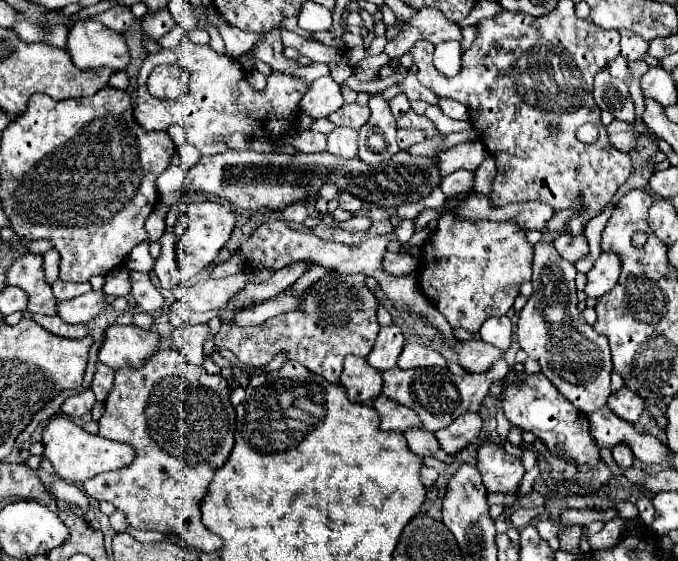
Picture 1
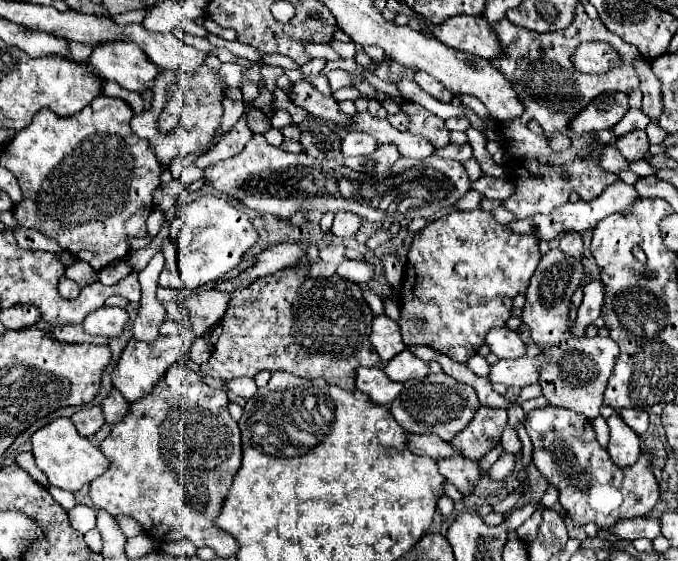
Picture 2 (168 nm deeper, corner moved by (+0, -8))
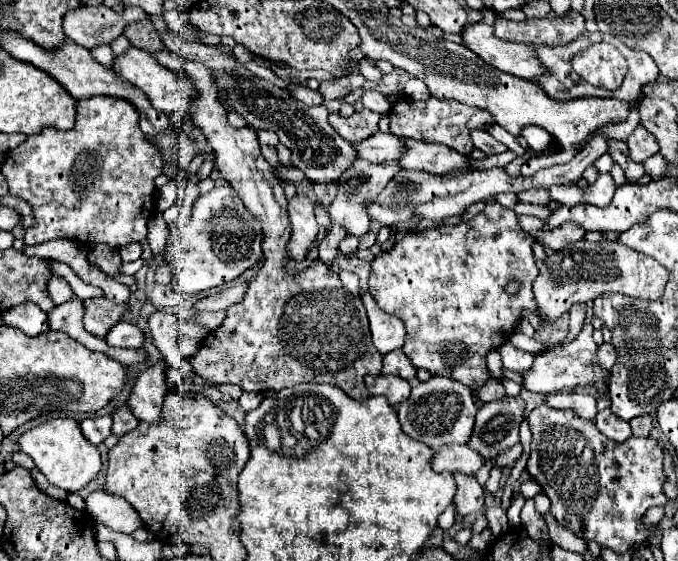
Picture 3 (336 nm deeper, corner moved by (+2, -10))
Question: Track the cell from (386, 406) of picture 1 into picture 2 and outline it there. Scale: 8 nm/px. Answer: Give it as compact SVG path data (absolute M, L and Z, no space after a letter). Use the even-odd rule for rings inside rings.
M409 434L409 448L419 454L419 456L429 456L433 460L439 458L451 458L451 456L459 456L461 452L457 452L457 448L453 448L449 442L441 440L435 434L427 434L427 436L415 436Z

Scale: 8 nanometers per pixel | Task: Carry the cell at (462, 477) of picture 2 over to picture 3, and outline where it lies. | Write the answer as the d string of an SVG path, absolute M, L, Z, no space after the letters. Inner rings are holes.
M455 472L457 492L453 502L457 504L457 514L467 516L471 512L477 512L483 508L483 486L471 476L471 474L459 474Z

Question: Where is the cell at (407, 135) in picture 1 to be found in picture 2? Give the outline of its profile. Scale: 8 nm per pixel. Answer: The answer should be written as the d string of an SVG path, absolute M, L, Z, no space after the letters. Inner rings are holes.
M403 102L401 112L409 116L409 132L429 138L437 148L445 148L447 144L451 144L445 120L437 118L435 114L431 114L429 110L415 102Z

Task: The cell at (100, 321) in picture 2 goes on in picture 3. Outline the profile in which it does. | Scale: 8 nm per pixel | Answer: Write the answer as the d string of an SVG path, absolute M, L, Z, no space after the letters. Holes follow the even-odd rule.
M119 320L105 336L105 342L109 346L119 346L119 348L141 348L143 340L145 340L143 332L125 320Z

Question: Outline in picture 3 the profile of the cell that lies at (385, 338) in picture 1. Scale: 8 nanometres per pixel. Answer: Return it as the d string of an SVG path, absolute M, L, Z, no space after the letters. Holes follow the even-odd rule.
M369 292L363 294L361 298L363 298L363 304L367 308L375 348L381 354L387 354L395 348L403 348L403 342L405 342L403 322L399 322L399 318L395 318L395 316L389 316L387 312L383 312Z

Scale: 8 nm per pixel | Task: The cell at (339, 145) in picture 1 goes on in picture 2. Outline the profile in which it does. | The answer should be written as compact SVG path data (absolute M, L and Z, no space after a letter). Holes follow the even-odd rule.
M349 132L345 138L343 138L343 144L341 144L341 150L343 150L343 156L367 156L371 152L375 152L379 146L379 142L365 134L365 132Z

